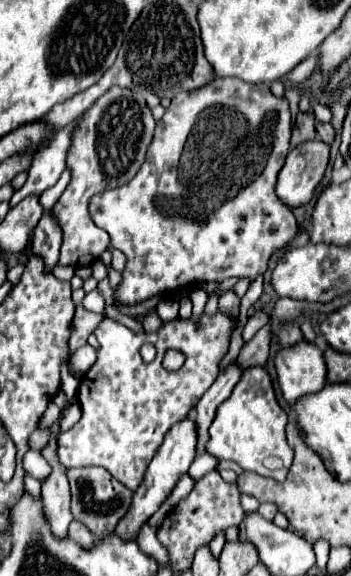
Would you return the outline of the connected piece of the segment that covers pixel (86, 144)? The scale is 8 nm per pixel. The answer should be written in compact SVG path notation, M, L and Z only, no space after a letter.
M118 86L100 96L98 102L82 114L82 120L84 122L72 138L66 160L72 172L72 180L52 208L52 214L56 214L56 222L60 222L64 236L58 264L74 268L78 268L78 264L90 266L110 244L108 232L100 230L88 214L90 198L94 194L102 194L102 190L124 186L124 182L130 182L136 176L136 172L144 164L146 150L152 144L156 128L156 122L144 98L138 92Z

